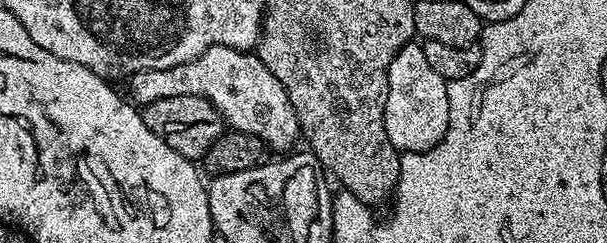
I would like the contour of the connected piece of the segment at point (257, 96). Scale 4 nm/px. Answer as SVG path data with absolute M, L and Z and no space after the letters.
M212 45L207 51L203 51L203 55L182 65L134 73L128 78L127 85L130 93L128 96L141 107L150 105L155 99L167 99L175 95L206 97L221 112L230 130L255 135L263 139L270 150L292 150L296 146L293 144L297 137L299 141L302 136L301 121L283 83L279 83L279 79L271 75L269 68L253 51Z

